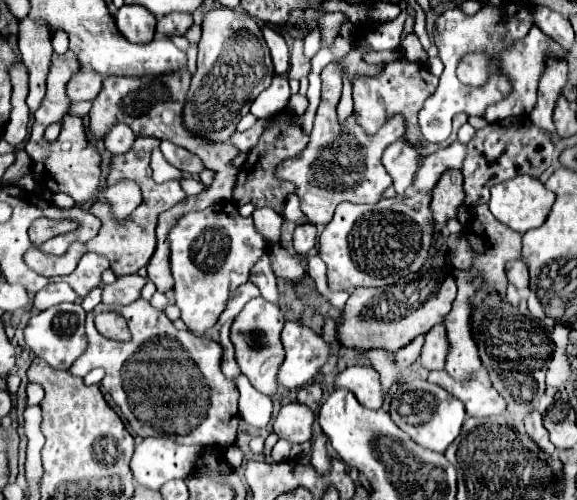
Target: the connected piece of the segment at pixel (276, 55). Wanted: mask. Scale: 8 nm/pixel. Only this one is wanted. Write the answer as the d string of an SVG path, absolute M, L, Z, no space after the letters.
M262 25L262 33L264 33L264 39L266 39L266 43L270 47L270 53L272 53L274 71L278 75L288 73L288 69L290 69L290 51L288 51L288 45L286 45L284 37L280 33L276 33L270 25Z

